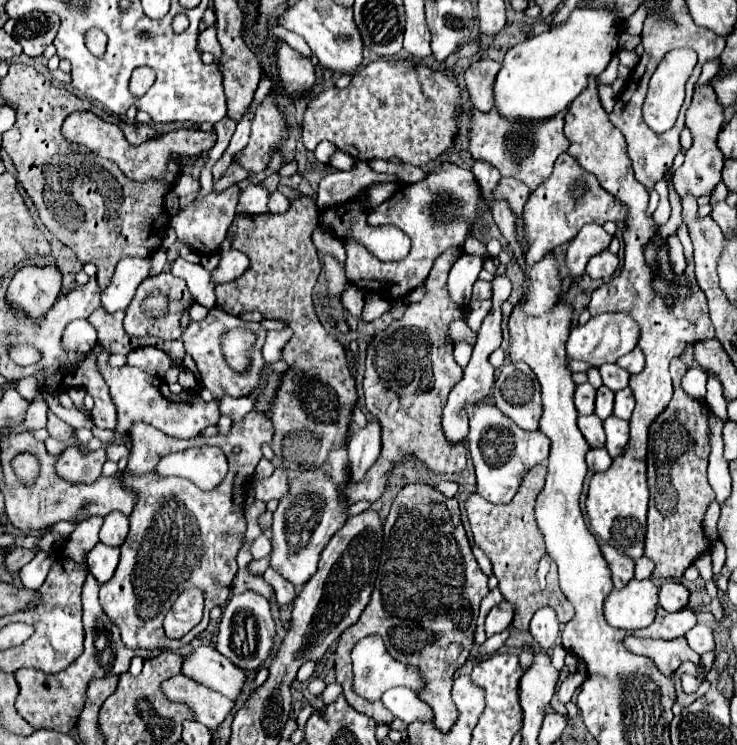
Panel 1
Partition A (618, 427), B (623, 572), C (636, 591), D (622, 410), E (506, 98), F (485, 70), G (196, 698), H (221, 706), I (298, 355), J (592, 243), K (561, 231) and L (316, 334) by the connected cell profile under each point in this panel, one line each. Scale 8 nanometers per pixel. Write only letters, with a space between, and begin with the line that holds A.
A
B
C
D
E
F
G H
I L
J
K

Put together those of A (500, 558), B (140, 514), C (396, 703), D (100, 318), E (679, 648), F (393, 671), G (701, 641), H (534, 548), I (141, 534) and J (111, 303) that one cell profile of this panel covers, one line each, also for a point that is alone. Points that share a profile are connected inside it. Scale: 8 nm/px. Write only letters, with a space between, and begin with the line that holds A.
A H
B I
C
D
E
F
G
J

